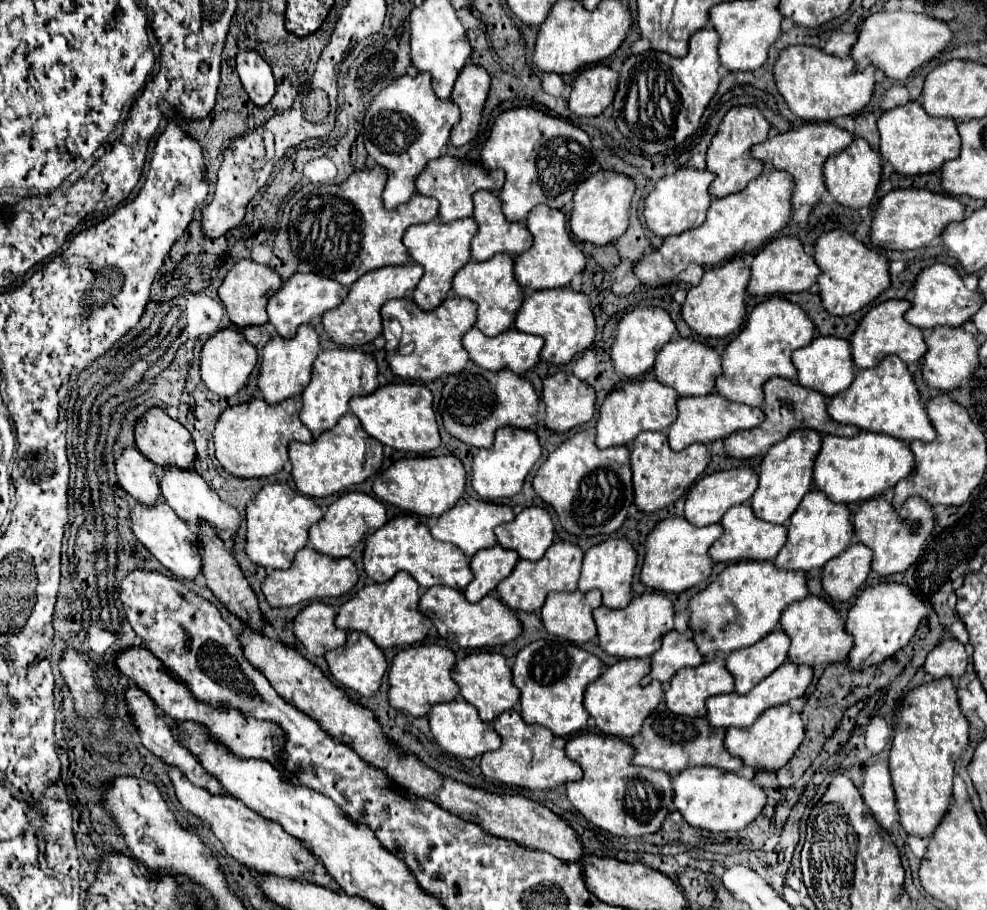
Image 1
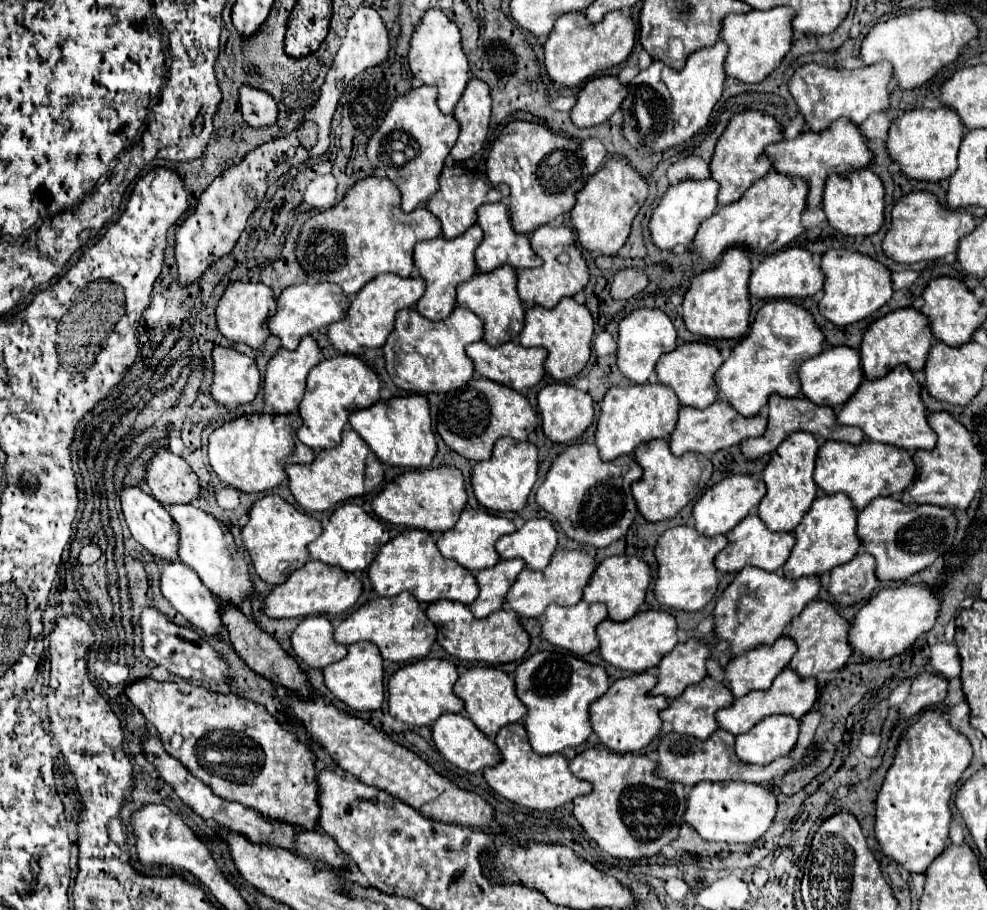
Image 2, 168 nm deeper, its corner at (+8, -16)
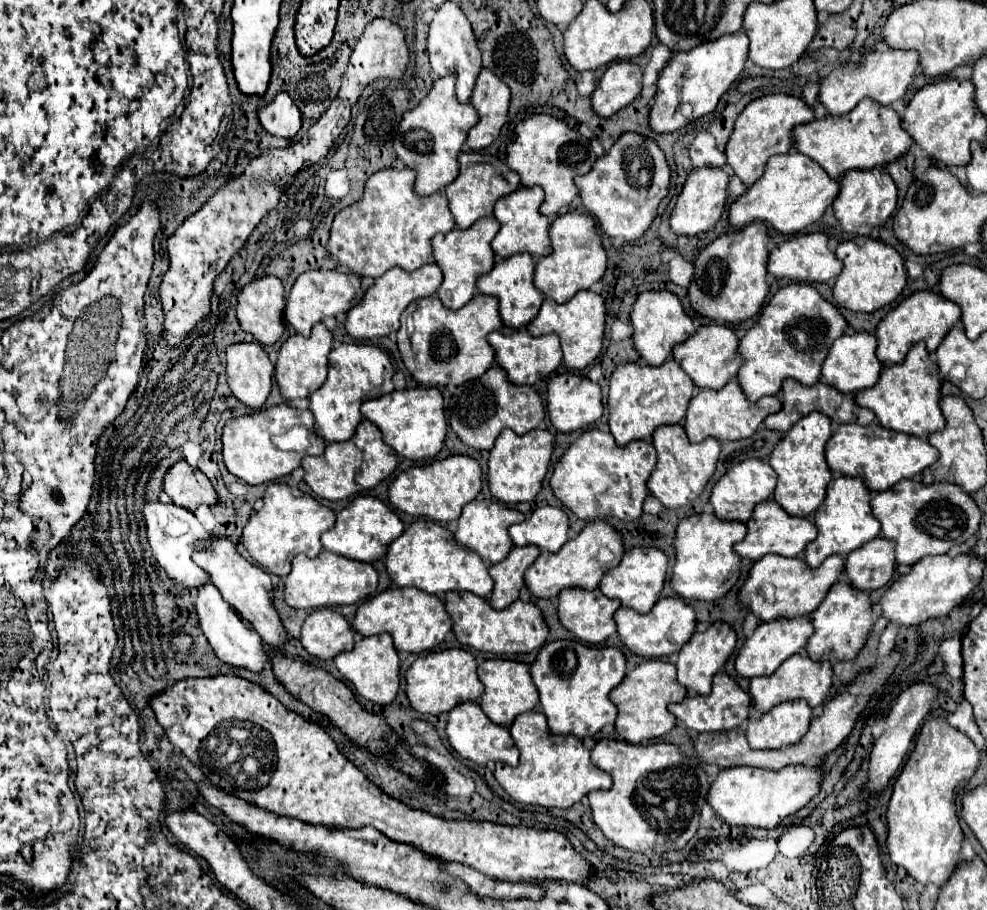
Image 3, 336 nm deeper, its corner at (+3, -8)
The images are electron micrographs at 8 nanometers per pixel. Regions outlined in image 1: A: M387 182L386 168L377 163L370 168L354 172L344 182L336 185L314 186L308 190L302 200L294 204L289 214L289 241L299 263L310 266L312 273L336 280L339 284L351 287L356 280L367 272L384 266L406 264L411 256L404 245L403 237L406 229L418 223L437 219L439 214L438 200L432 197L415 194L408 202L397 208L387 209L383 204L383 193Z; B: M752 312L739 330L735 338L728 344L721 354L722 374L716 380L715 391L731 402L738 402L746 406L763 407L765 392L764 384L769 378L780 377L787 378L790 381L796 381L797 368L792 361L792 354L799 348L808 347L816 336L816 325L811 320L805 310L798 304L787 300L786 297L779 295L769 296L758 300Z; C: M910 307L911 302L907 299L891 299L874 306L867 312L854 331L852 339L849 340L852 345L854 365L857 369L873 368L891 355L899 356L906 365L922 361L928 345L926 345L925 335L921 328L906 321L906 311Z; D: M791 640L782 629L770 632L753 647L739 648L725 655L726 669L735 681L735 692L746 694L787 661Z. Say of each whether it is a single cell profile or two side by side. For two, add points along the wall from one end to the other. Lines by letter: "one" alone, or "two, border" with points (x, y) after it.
A: one
B: one
C: one
D: one

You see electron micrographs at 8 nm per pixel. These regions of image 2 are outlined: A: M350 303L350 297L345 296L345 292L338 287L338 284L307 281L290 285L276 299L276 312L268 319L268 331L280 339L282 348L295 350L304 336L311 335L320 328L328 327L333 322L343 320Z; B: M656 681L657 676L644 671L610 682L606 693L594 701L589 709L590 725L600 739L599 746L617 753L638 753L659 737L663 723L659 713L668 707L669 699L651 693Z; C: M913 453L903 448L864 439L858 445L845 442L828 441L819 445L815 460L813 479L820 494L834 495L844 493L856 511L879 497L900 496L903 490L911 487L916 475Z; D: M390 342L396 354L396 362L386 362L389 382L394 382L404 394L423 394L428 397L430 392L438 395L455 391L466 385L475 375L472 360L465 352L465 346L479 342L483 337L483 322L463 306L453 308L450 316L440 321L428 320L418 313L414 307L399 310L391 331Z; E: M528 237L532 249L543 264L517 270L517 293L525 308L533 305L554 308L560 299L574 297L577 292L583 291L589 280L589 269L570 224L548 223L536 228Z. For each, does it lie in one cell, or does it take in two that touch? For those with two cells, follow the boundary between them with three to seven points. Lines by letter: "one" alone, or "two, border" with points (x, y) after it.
A: one
B: one
C: one
D: one
E: one

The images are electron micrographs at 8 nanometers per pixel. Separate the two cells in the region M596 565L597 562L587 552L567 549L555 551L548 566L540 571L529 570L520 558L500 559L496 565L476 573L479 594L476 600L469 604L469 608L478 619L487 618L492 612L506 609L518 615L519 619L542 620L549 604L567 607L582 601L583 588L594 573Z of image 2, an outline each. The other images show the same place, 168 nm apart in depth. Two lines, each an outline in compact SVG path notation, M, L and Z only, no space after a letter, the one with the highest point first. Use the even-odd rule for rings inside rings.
M557 550L551 556L550 563L544 570L534 571L524 567L504 601L503 609L510 610L519 616L519 619L542 620L543 613L549 604L558 606L575 606L582 601L583 588L596 569L597 562L585 551Z
M520 558L500 559L496 565L476 573L479 594L469 604L473 616L478 619L487 618L492 612L503 609L507 592L524 567L525 562Z

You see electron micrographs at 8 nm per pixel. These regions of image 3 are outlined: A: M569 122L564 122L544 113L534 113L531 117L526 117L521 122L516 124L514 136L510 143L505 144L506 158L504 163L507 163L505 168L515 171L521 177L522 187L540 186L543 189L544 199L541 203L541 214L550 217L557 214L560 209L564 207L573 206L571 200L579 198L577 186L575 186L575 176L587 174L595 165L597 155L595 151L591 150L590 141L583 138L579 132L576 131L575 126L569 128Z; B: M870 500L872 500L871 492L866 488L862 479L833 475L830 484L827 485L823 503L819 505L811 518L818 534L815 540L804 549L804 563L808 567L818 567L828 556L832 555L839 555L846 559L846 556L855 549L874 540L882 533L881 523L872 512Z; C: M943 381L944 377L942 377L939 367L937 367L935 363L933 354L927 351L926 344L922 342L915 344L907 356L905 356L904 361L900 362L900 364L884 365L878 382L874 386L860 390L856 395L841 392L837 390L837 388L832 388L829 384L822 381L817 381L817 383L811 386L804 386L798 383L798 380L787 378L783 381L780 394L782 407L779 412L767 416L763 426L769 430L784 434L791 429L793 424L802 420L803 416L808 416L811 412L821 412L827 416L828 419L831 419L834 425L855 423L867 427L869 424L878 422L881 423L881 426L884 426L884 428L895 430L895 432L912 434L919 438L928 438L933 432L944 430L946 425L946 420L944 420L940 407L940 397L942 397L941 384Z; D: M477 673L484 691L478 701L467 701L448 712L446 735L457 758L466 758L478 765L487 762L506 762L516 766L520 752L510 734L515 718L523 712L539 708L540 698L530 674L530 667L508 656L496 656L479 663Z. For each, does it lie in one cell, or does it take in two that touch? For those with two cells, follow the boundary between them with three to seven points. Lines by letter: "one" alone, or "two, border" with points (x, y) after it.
A: one
B: one
C: two, border (854, 395), (855, 401), (869, 409), (877, 421)
D: two, border (478, 701), (477, 703), (482, 711), (492, 721), (509, 728)

